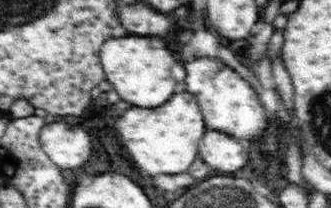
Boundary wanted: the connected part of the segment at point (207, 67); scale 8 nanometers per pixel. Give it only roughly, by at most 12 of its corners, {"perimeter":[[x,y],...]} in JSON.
{"perimeter":[[218,58],[182,61],[206,128],[268,129],[256,91]]}

